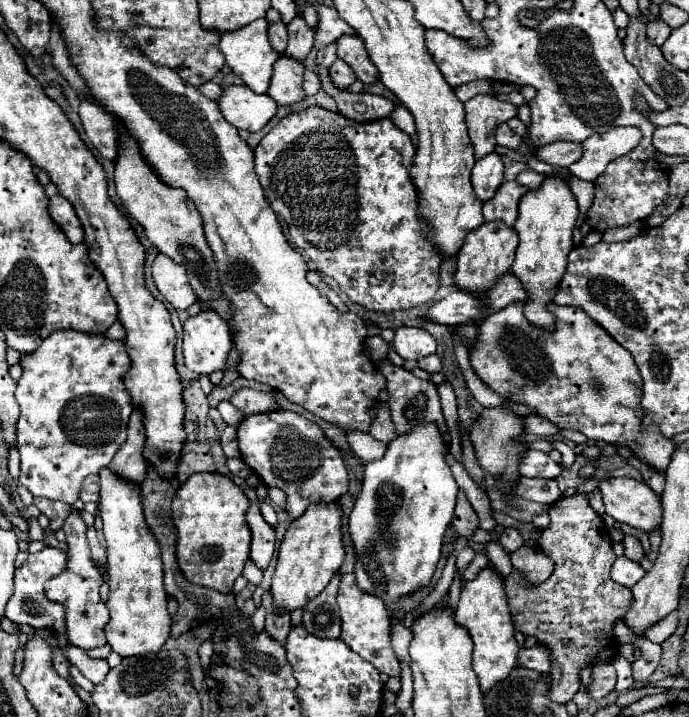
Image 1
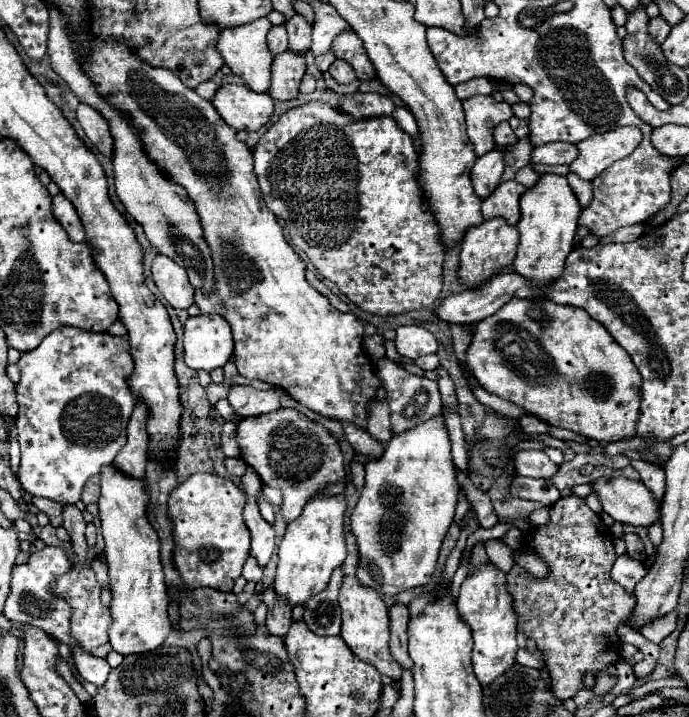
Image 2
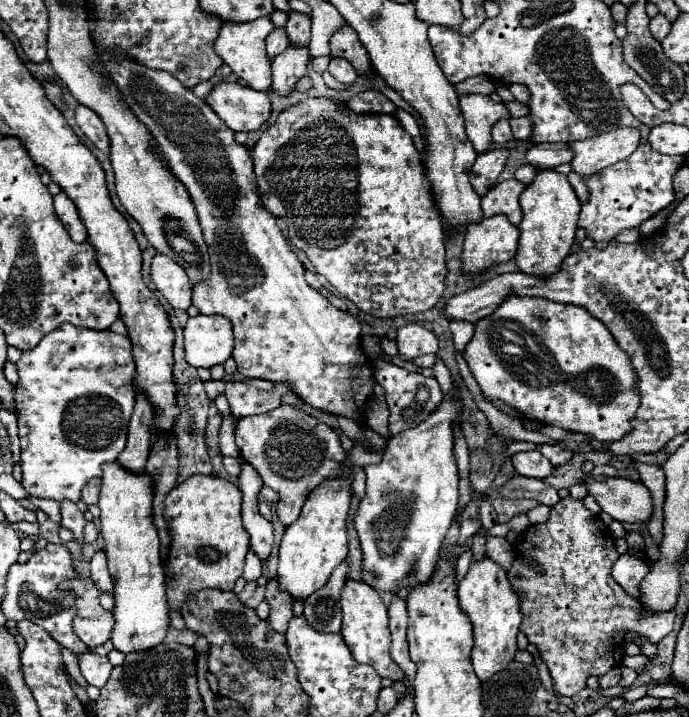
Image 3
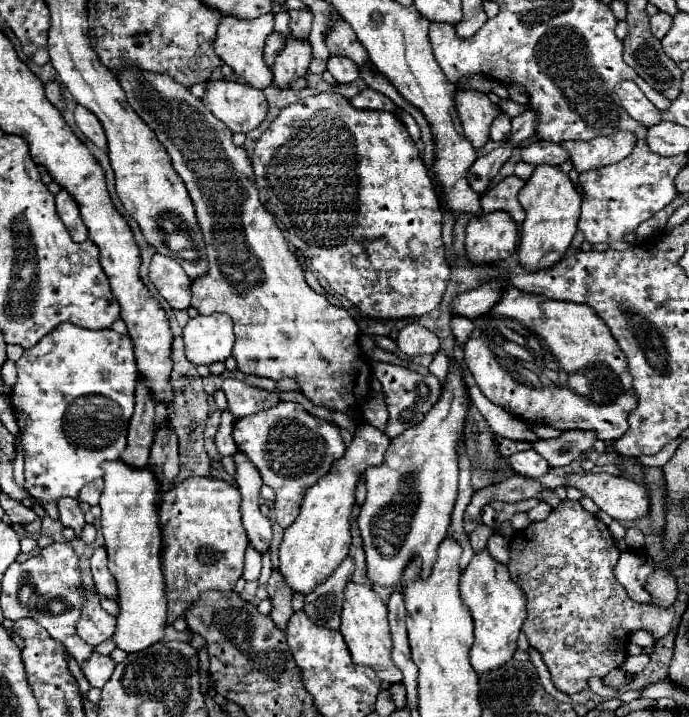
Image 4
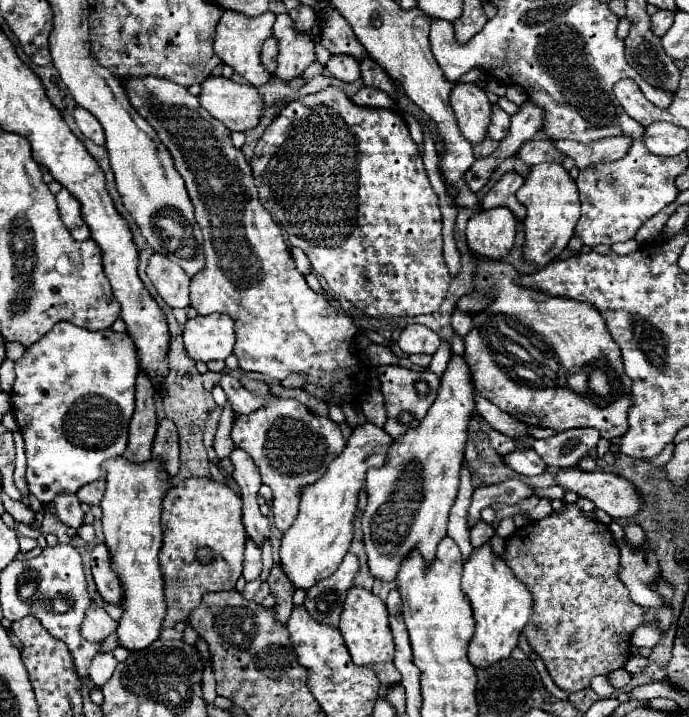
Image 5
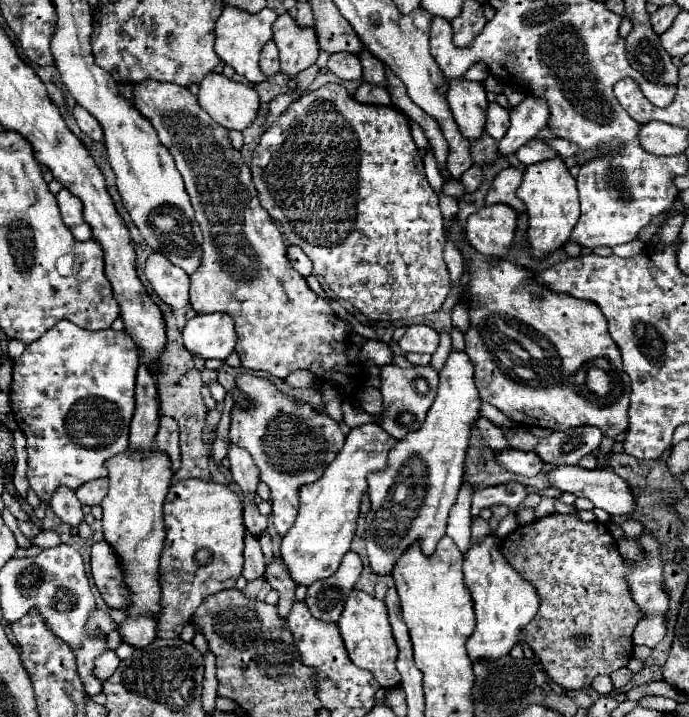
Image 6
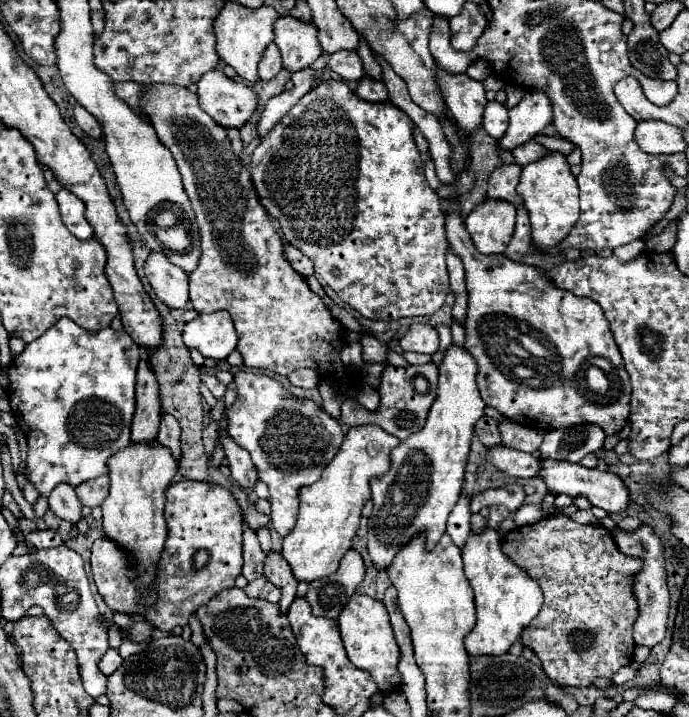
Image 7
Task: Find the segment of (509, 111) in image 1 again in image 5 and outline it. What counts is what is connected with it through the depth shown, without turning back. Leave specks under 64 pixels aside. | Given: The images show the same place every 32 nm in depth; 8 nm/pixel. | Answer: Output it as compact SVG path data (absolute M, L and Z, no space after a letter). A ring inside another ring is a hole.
M454 82L450 104L452 104L452 110L456 114L456 120L464 138L472 140L472 144L482 142L486 136L488 110L490 110L486 92L478 88L476 84Z

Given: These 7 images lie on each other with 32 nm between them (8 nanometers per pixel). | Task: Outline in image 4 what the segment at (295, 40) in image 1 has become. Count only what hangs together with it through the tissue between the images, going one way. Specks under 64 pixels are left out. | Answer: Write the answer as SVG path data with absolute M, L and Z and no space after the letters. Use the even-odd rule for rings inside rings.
M302 8L302 10L288 10L288 14L290 14L290 30L294 32L292 36L308 38L308 32L312 28L312 12L308 8Z

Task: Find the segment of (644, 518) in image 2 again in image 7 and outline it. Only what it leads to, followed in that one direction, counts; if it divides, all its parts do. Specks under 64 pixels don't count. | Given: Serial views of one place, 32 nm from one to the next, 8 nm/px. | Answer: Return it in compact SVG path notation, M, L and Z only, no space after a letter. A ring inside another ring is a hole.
M540 460L540 478L554 494L568 494L568 496L584 496L592 506L604 508L606 512L620 512L628 508L628 490L624 482L612 472L600 472L598 468L588 470L582 464L572 464L566 460Z

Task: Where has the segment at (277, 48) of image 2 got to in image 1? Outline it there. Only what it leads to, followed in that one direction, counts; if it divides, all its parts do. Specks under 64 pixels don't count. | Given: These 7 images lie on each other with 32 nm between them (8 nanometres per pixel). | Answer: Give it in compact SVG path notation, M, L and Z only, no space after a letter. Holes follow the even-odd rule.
M270 22L268 38L270 38L270 44L272 44L272 48L274 48L276 52L284 52L284 50L286 50L286 42L288 42L284 22L276 22L276 24Z

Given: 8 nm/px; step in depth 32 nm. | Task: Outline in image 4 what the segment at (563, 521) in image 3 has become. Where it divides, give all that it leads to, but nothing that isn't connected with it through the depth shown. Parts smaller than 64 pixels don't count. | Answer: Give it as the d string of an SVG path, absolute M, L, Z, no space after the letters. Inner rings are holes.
M562 500L546 520L532 522L510 540L508 570L528 594L528 620L524 622L522 632L526 634L530 646L542 654L556 688L566 694L576 694L588 688L588 680L592 676L606 676L610 670L620 668L628 656L626 644L630 632L650 628L654 636L662 638L672 628L672 608L654 608L630 600L624 586L614 576L618 556L620 550L616 548L608 526L594 514L586 512L578 502L570 500Z

